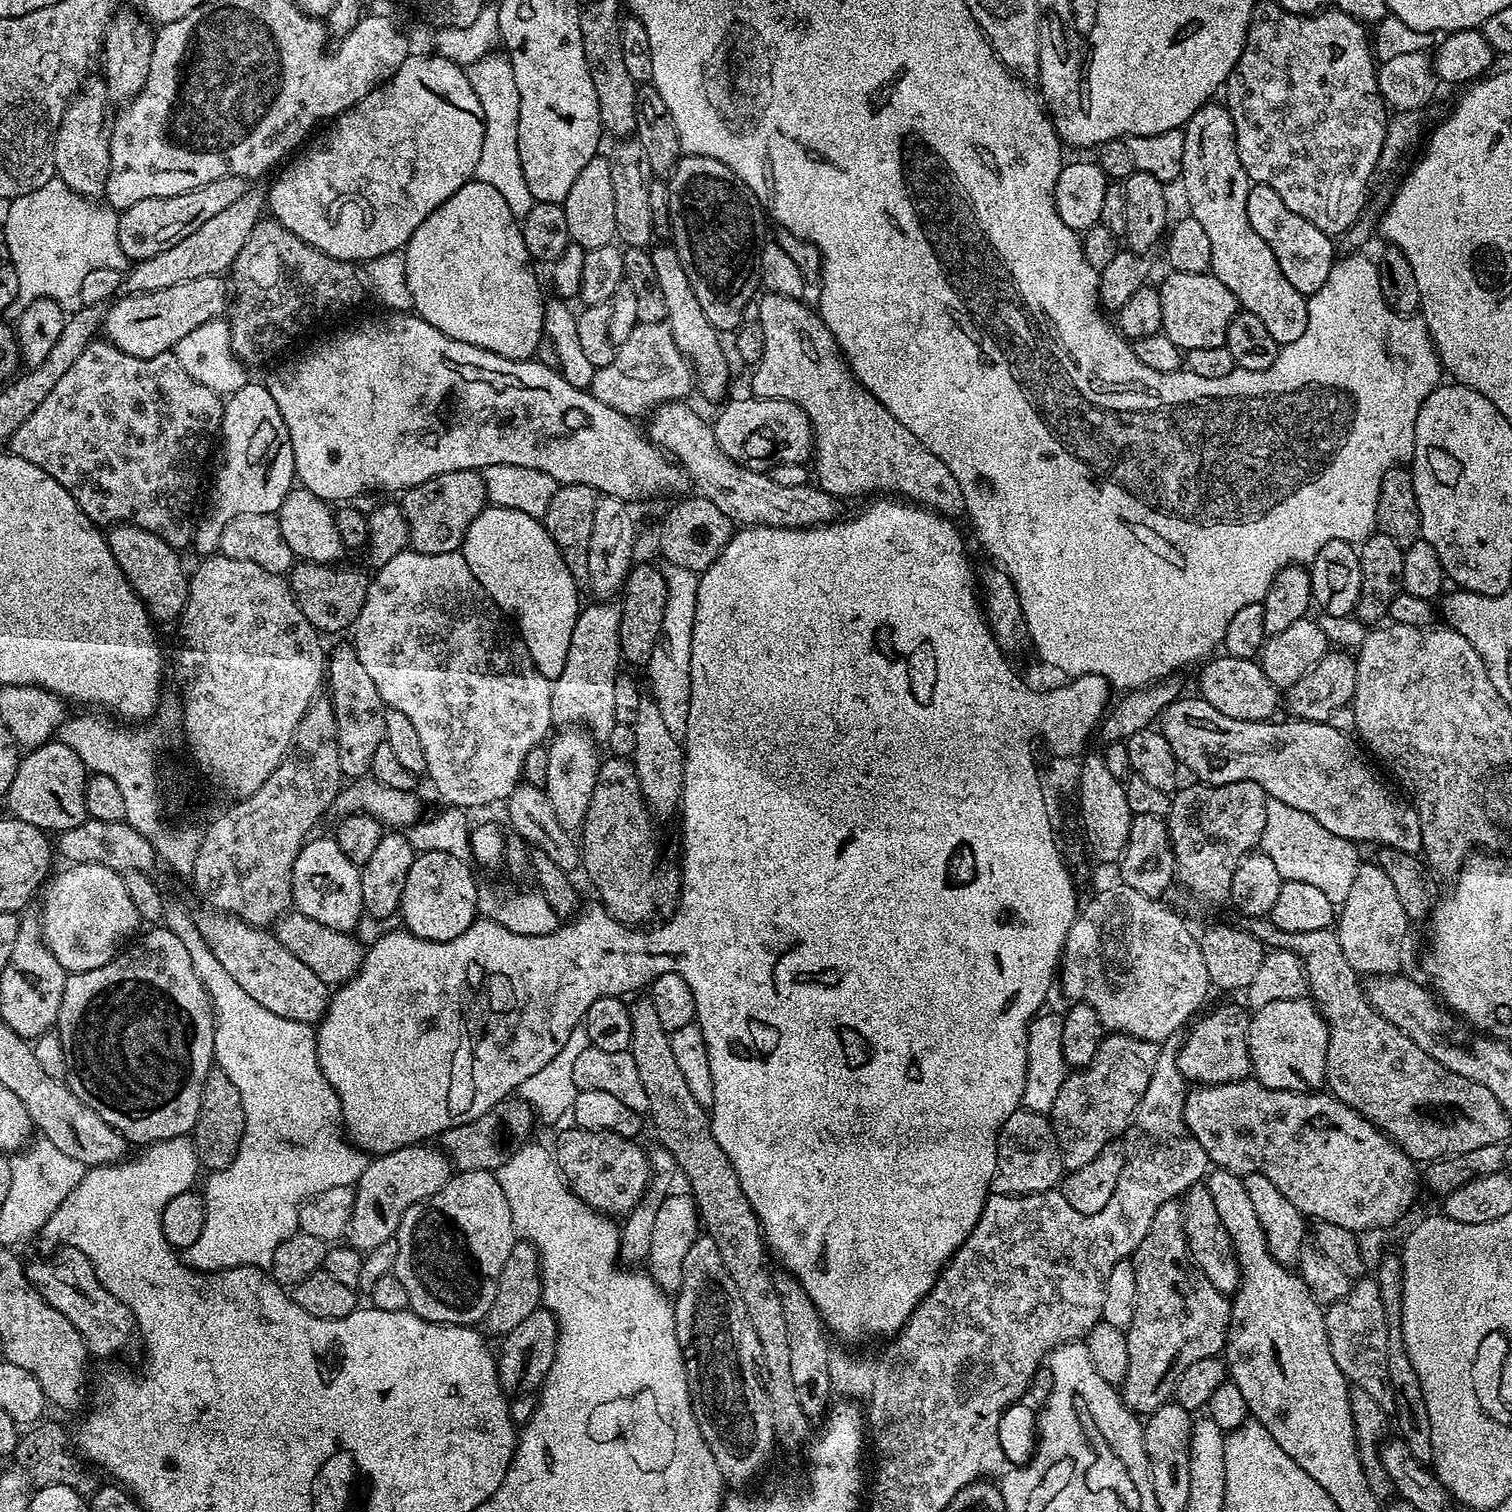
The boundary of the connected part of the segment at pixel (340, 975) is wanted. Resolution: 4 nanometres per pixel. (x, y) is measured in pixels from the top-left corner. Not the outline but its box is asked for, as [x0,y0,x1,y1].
[274,910,365,986]

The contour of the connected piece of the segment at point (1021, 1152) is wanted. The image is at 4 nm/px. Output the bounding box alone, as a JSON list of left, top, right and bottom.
[992,1110,1065,1196]

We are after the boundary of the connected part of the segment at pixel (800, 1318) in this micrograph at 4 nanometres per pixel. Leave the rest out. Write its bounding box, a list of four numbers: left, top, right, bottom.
[772,1270,834,1422]

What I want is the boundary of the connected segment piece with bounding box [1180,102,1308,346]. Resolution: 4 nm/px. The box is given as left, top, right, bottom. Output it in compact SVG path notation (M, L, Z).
M1209 102L1190 117L1184 125L1184 149L1180 180L1184 196L1188 199L1187 211L1206 229L1210 237L1211 273L1234 294L1243 311L1259 318L1277 344L1283 346L1302 338L1308 321L1308 301L1278 270L1278 258L1270 246L1254 234L1250 218L1246 218L1246 198L1250 181L1238 158L1234 122L1223 103Z

